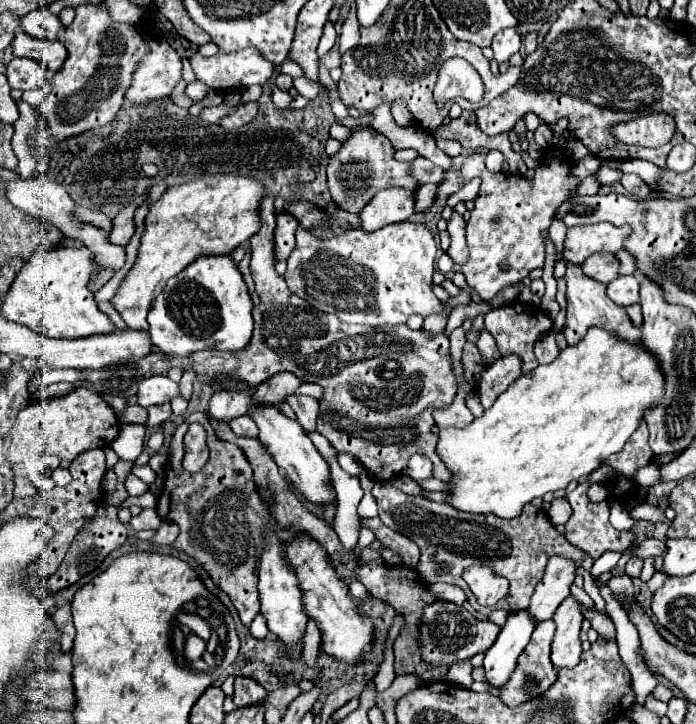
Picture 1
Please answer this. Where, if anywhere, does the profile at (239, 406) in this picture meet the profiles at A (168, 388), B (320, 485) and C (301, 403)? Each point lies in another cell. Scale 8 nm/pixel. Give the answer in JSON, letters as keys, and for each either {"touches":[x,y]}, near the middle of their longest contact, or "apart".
{"A":"apart","B":{"touches":[247,405]},"C":"apart"}

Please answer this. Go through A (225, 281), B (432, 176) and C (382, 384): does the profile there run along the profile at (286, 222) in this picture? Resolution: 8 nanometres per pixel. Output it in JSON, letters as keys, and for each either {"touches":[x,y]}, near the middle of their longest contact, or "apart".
{"A":"apart","B":"apart","C":{"touches":[274,238]}}

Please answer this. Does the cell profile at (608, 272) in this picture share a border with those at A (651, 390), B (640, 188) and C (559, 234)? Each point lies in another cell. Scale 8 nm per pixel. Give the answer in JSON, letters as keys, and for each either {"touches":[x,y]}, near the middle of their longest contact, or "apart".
{"A":"apart","B":"apart","C":"apart"}

